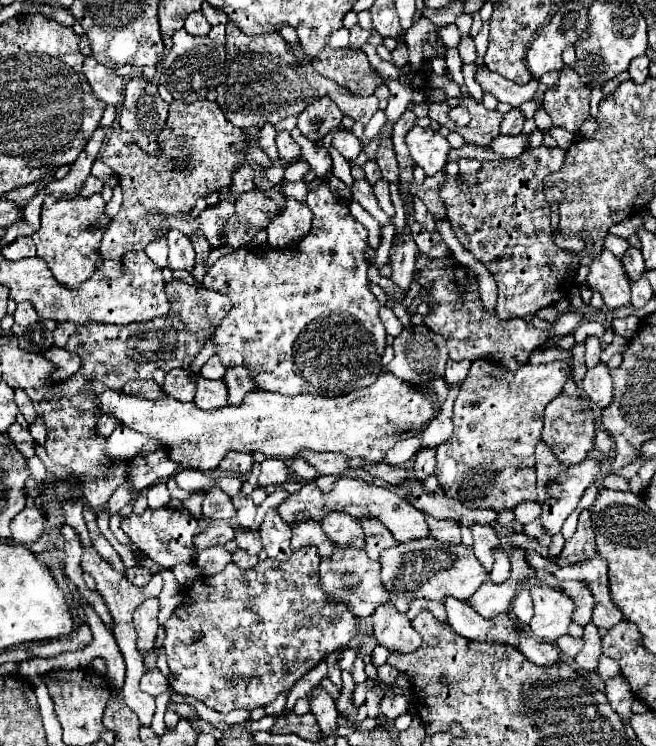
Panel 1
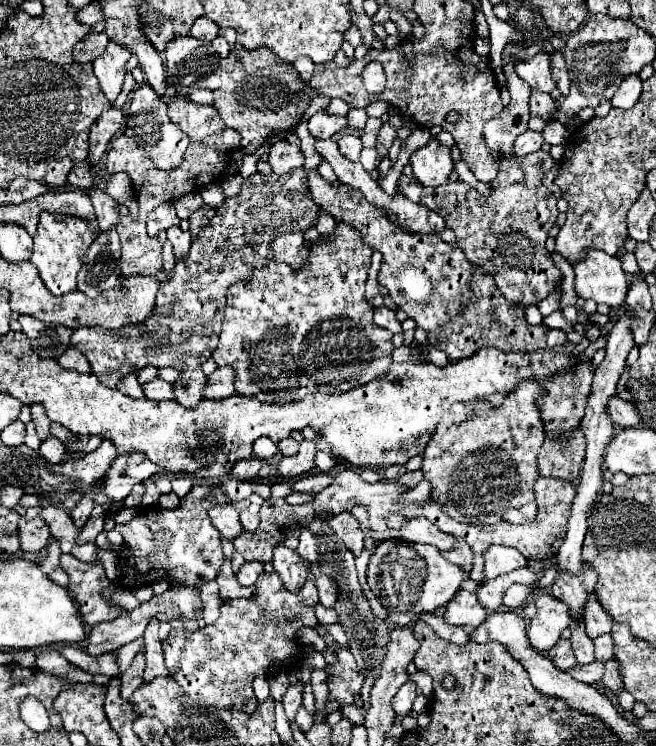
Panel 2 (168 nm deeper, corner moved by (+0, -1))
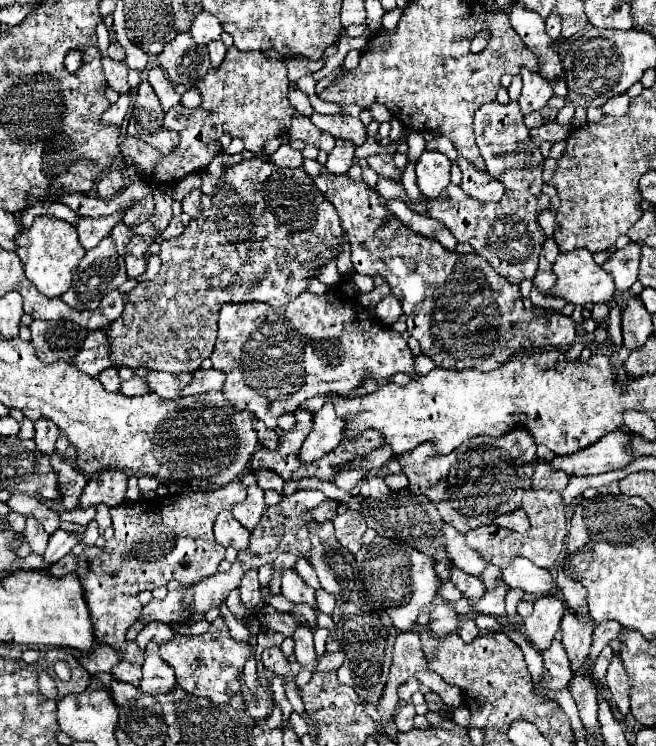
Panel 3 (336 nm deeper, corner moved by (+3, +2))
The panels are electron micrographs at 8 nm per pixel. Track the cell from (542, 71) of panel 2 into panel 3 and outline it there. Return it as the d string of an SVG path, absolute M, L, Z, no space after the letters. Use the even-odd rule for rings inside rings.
M522 68L520 76L524 80L524 88L522 88L522 94L520 94L520 100L518 100L522 114L530 114L530 112L544 108L554 94L550 84L538 72L530 72L526 68Z

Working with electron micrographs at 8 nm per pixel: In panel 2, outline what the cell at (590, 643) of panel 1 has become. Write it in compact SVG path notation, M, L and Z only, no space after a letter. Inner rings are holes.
M612 658L605 663L605 675L603 675L601 683L605 687L609 687L613 693L617 693L623 687L623 681L621 681L621 675L619 675L619 665L617 665L615 659Z

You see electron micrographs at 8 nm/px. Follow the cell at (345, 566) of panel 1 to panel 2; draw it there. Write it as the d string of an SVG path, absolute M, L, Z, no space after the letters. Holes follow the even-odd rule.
M315 573L315 585L319 589L319 603L329 609L335 607L335 603L339 601L339 595L341 595L337 583L331 577L327 577L325 573Z

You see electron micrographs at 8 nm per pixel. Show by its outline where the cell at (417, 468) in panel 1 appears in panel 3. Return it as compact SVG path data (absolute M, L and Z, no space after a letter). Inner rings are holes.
M404 472L388 474L388 476L384 478L384 482L386 482L386 486L388 486L388 488L392 488L392 490L404 490L404 488L408 486L408 478L406 478L406 474L404 474Z

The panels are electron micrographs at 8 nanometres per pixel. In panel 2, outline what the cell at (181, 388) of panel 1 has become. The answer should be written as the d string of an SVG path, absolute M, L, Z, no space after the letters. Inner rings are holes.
M153 379L149 383L143 385L145 397L155 399L155 401L165 401L165 399L173 399L173 385L161 379Z

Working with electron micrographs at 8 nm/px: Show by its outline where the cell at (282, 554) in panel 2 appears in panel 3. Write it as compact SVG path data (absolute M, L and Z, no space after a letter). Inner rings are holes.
M290 568L282 572L282 596L292 604L308 604L310 608L318 610L314 590L302 582L302 578Z

